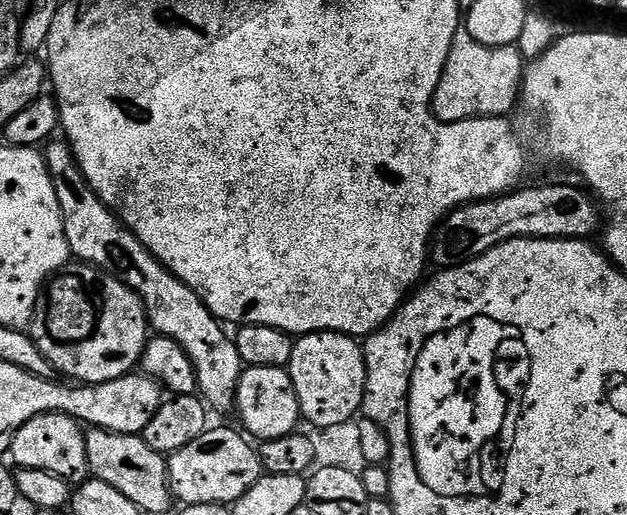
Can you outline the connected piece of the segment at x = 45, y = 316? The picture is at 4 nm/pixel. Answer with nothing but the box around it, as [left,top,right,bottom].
[31,265,151,385]

